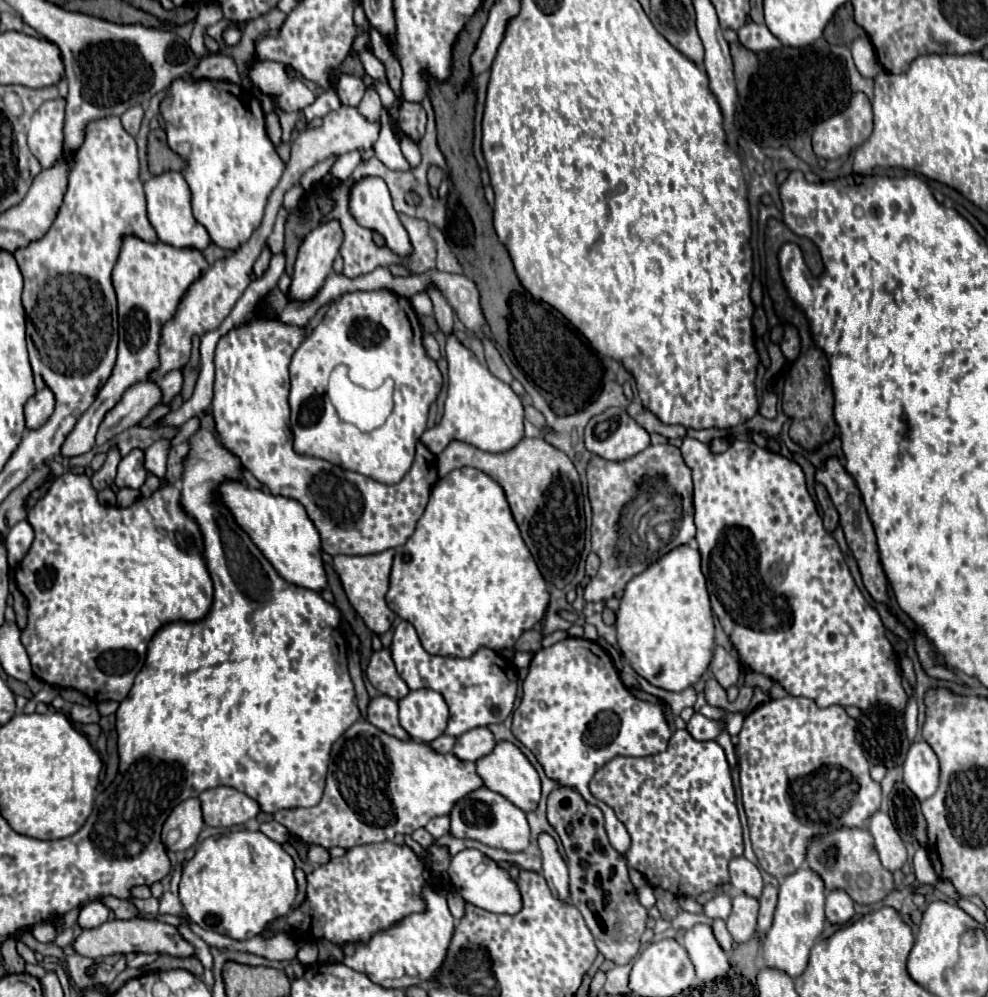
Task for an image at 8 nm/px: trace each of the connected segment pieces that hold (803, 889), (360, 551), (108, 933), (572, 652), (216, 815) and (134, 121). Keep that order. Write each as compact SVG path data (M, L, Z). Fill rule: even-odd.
M800 867L796 873L780 881L774 921L762 943L762 963L766 969L780 969L792 979L806 969L810 947L818 941L824 929L824 899L822 879L808 867Z
M256 315L250 323L230 331L218 341L216 357L214 357L216 381L214 381L214 399L212 399L218 437L222 445L232 455L236 455L240 463L264 487L268 487L270 493L292 497L304 505L308 517L312 519L314 527L320 533L324 553L332 557L334 555L372 555L372 553L382 553L386 549L396 549L404 545L404 541L414 533L416 521L420 521L428 505L430 491L438 481L436 455L430 453L422 443L418 443L416 459L408 475L396 485L384 485L366 475L332 465L324 459L314 459L314 457L294 453L292 429L290 429L290 405L288 405L288 389L290 389L288 365L304 337L306 333L302 327L288 327L288 325L282 325L278 319L264 319Z
M136 917L136 919L114 919L114 921L106 921L100 927L94 929L84 929L80 933L80 937L74 941L74 949L76 953L90 957L90 959L102 959L106 955L128 955L128 953L148 953L148 955L172 955L172 957L194 957L196 949L190 941L186 941L176 927L168 925L168 923L160 923L156 919L146 919L146 917Z
M576 637L536 651L522 691L524 697L514 713L512 733L536 755L550 779L574 787L588 803L602 809L610 845L624 855L630 849L628 831L608 805L592 797L588 783L602 765L618 755L646 757L662 753L672 735L662 709L636 699L624 687L610 655L598 643Z
M232 787L208 789L200 795L204 821L210 827L234 827L260 813L260 805Z
M136 105L136 109L128 109L126 113L122 113L122 115L120 115L122 127L124 127L124 129L126 129L126 133L130 133L132 137L136 137L136 135L138 135L142 119L144 119L144 107L142 107L142 105Z

